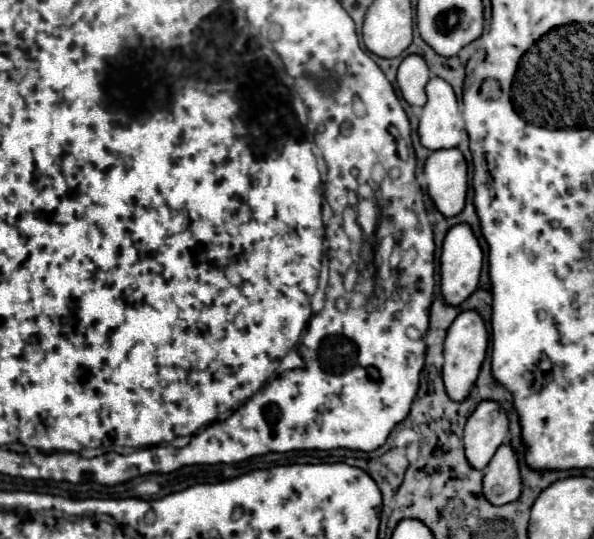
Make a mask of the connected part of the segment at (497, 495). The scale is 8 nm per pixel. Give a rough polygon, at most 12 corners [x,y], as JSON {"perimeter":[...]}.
{"perimeter":[[500,445],[486,465],[482,491],[506,505],[522,491],[518,459]]}

